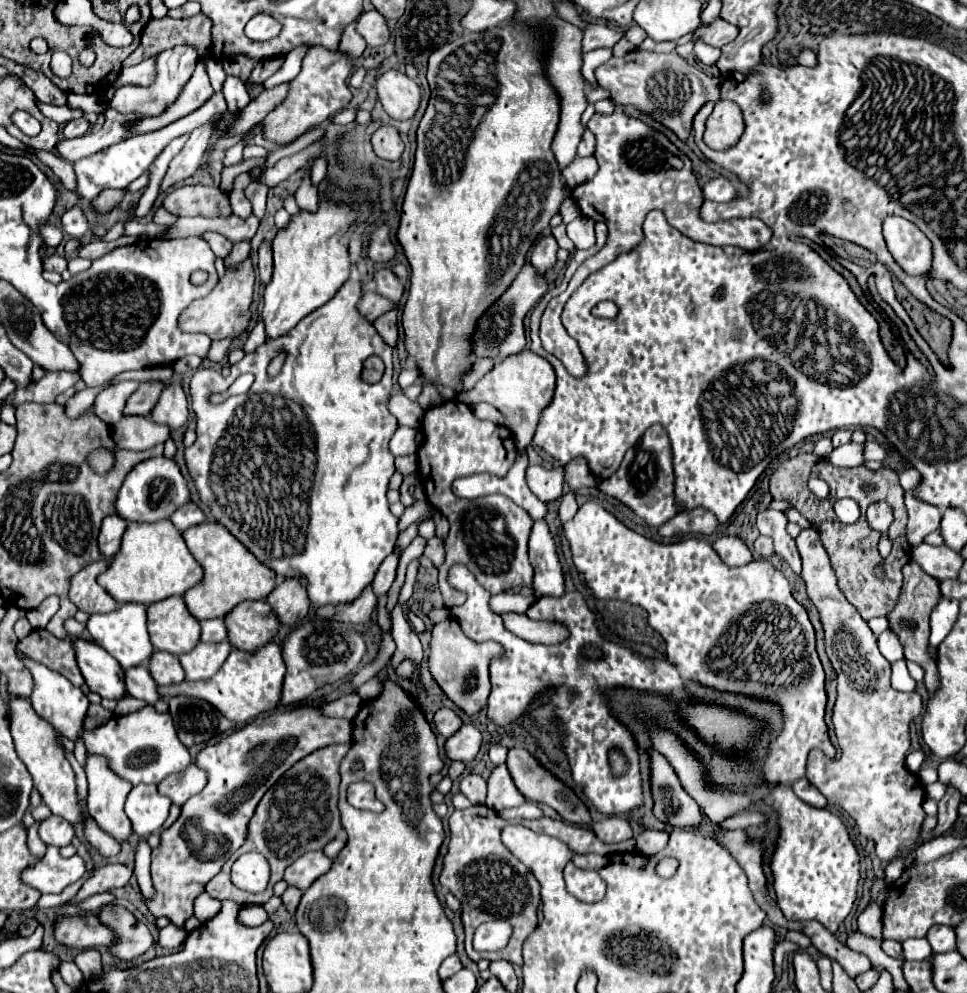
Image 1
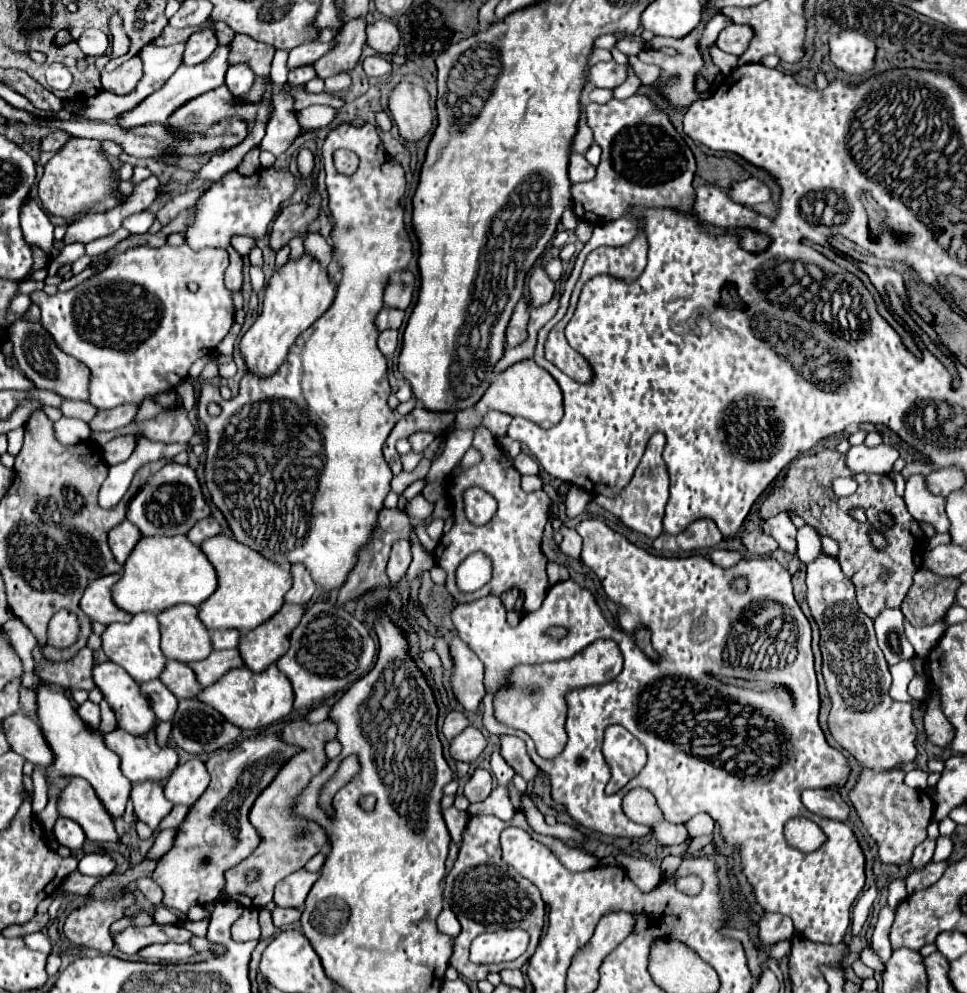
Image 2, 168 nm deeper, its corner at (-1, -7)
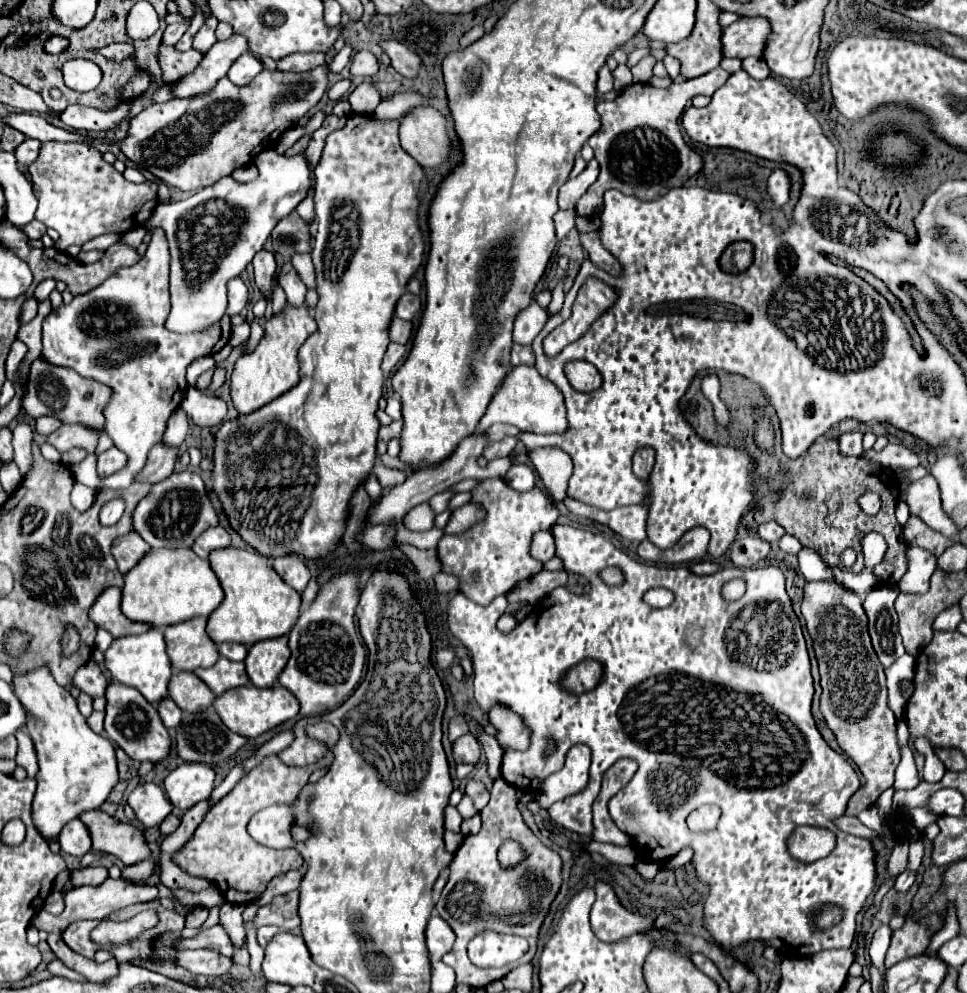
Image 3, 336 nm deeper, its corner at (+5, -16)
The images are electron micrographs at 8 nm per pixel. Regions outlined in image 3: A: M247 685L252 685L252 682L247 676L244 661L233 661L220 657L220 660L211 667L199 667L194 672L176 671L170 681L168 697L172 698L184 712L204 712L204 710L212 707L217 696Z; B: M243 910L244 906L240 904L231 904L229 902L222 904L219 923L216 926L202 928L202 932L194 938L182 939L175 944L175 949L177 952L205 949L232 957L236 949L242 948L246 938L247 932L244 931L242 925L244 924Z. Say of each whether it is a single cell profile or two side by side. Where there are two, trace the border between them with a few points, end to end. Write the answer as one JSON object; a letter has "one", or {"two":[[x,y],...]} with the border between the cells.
{"A":{"two":[[194,672],[205,684],[217,695]]},"B":{"two":[[217,923],[224,928],[236,948]]}}

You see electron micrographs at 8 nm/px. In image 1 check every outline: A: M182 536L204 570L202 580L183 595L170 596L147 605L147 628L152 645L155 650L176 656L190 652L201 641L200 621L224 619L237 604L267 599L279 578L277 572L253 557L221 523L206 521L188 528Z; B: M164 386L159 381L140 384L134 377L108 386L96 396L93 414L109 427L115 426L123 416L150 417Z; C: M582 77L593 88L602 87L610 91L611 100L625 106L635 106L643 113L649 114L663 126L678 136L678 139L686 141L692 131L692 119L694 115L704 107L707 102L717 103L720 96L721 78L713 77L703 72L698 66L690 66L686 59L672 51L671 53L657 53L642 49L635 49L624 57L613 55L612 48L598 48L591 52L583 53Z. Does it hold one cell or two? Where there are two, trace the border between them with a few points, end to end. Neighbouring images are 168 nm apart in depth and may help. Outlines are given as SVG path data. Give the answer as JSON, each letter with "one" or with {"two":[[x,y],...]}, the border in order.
{"A":{"two":[[183,595],[182,597],[187,609],[199,621]]},"B":{"two":[[140,384],[124,403],[123,415]]},"C":{"two":[[613,55],[594,71],[594,80],[598,85]]}}

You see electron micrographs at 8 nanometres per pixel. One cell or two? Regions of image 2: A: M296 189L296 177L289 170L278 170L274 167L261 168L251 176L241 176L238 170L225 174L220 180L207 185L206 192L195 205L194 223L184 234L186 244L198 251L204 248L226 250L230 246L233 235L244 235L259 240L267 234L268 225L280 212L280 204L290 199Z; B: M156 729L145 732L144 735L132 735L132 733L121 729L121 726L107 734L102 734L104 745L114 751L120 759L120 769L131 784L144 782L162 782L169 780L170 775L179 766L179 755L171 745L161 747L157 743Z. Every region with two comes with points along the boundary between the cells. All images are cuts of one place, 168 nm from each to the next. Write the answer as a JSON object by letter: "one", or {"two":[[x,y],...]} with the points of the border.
{"A":"one","B":"one"}

